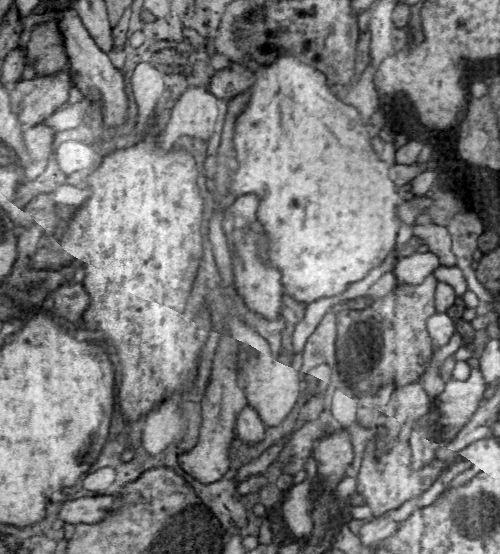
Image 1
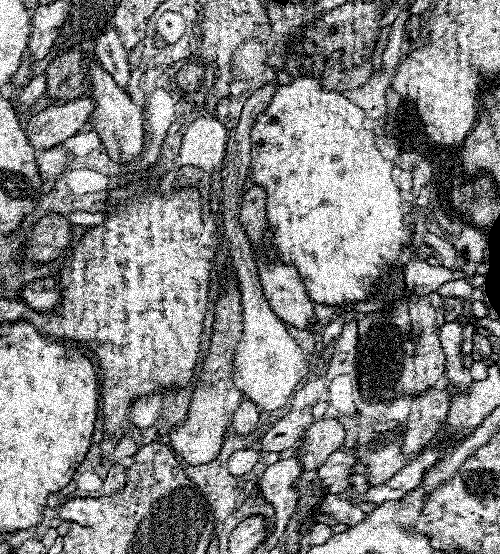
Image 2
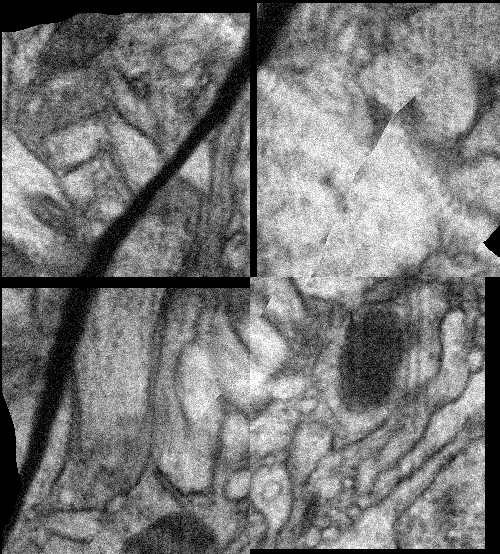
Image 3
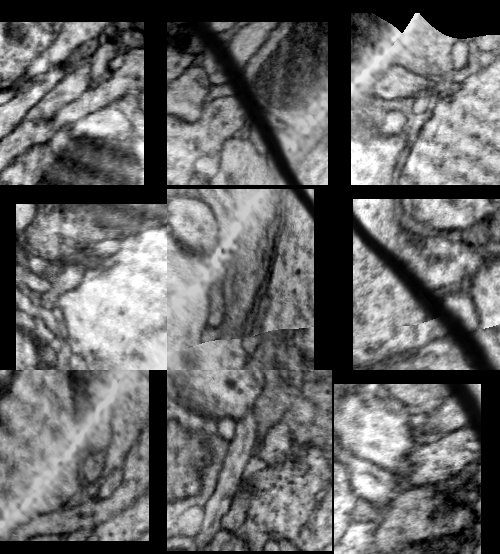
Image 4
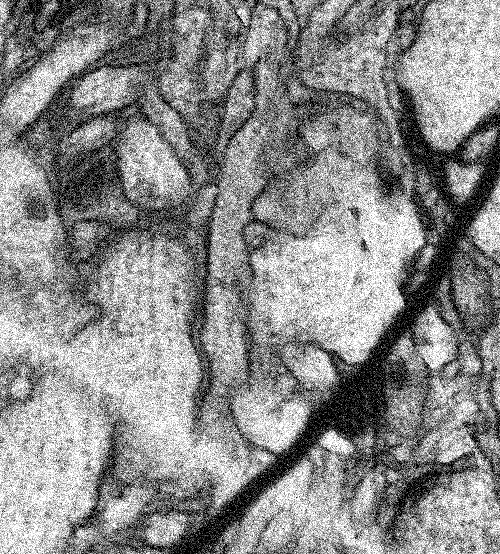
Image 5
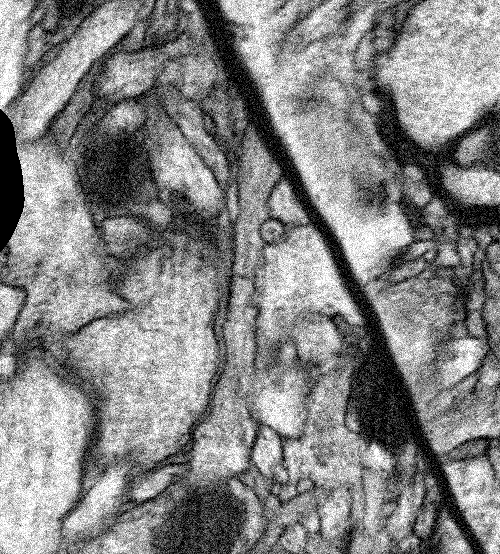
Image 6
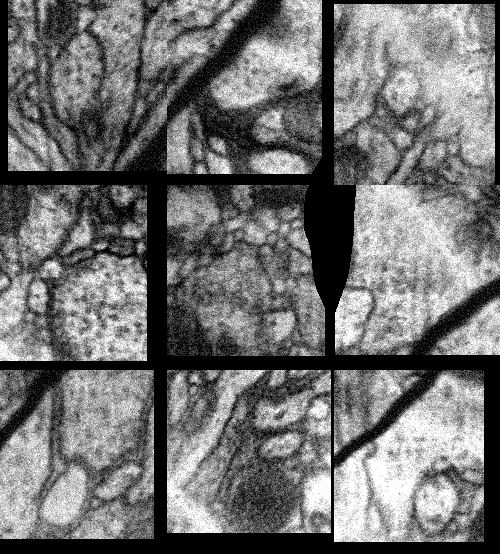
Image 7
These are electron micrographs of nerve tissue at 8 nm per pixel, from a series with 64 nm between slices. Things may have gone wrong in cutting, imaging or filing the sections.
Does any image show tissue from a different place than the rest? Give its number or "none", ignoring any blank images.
none

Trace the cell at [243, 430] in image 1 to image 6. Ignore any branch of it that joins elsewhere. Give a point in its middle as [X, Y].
[269, 447]

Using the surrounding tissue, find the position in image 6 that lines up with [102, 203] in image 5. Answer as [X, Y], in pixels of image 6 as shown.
[133, 200]

